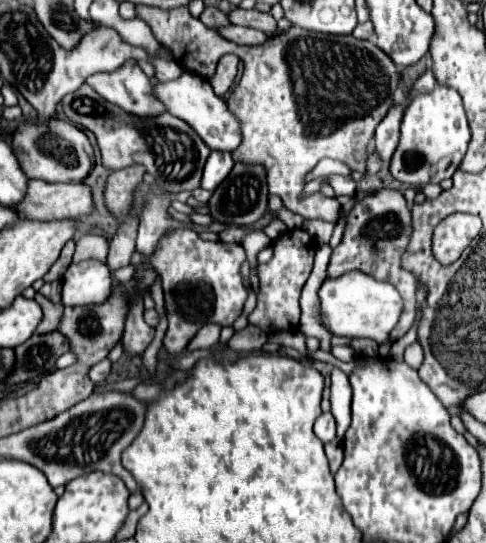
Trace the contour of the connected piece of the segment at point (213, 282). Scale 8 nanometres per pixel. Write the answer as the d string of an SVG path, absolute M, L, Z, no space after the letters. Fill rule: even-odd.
M178 228L172 232L172 236L160 240L152 256L152 264L160 274L164 286L164 302L168 314L164 348L170 356L180 356L182 350L188 346L190 338L204 324L214 322L220 326L232 326L234 320L242 314L246 302L246 288L240 276L240 266L244 260L246 252L240 244L226 244L222 240L200 240L196 232L184 228Z

